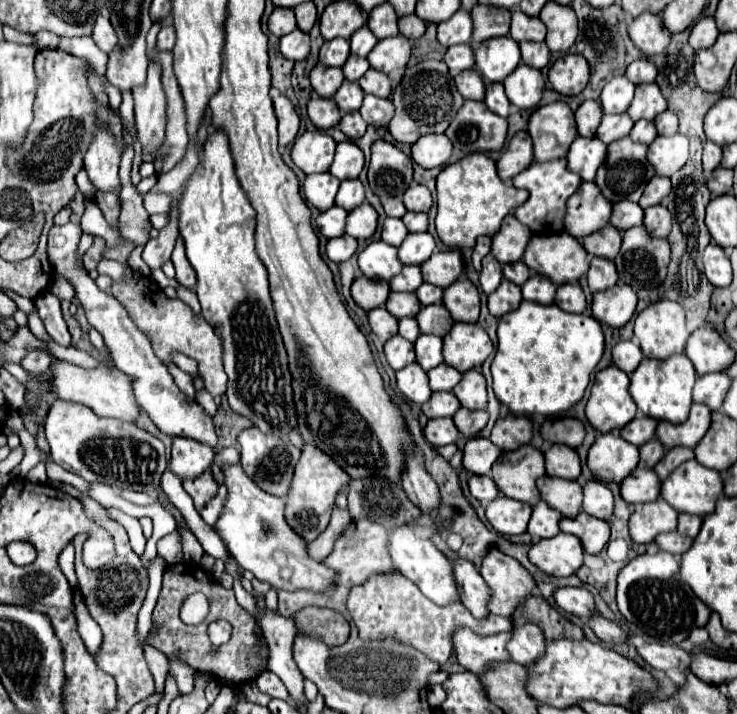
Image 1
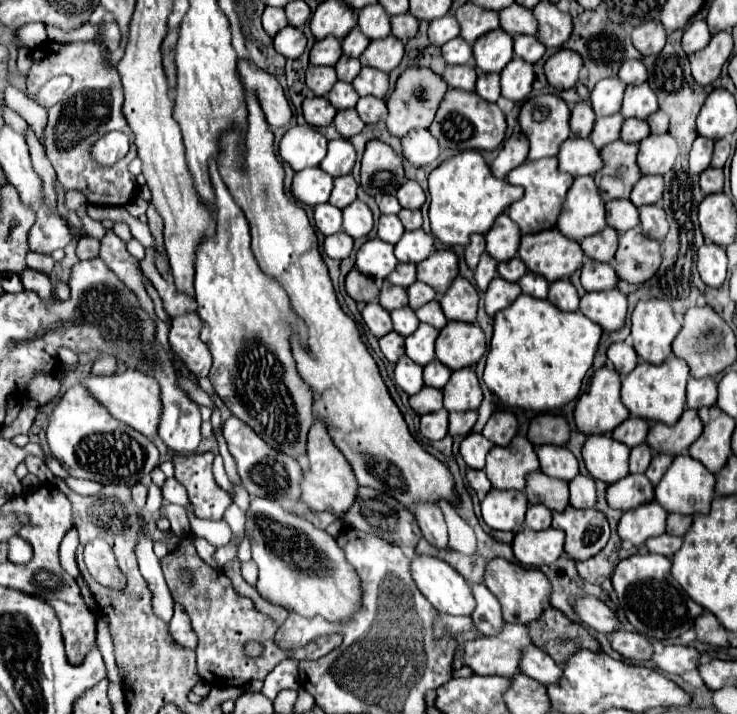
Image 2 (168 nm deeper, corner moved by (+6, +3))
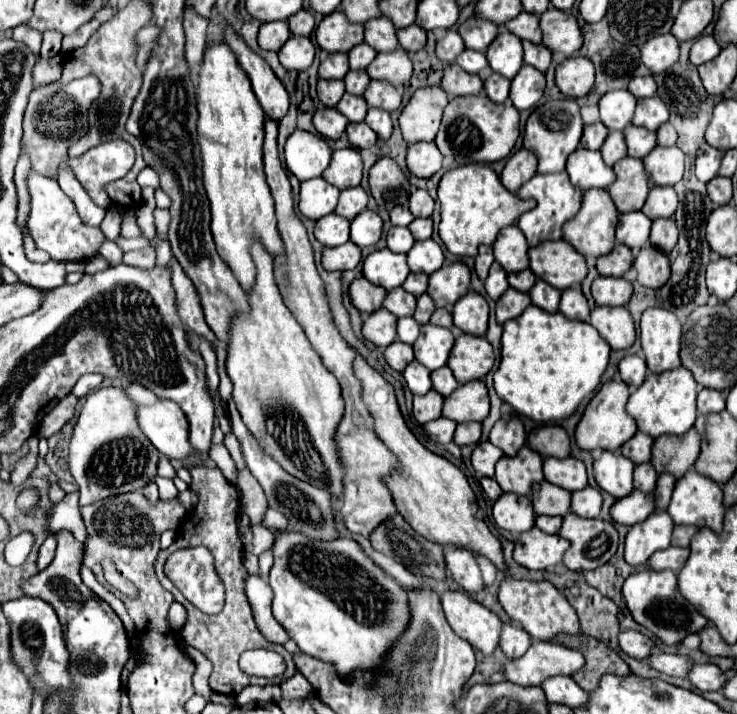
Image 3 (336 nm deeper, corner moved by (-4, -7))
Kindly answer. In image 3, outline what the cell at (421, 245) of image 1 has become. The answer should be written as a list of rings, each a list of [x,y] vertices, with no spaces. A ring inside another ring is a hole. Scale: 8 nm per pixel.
[[[421,240],[411,248],[411,252],[407,252],[407,264],[411,272],[433,274],[443,266],[443,260],[443,250],[435,240]]]

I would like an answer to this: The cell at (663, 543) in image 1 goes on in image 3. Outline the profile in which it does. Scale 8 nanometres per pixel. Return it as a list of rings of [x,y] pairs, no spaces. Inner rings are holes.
[[[669,546],[665,550],[655,552],[649,558],[649,564],[653,570],[671,570],[671,572],[679,572],[685,562],[689,558],[689,548],[677,548],[677,546]]]

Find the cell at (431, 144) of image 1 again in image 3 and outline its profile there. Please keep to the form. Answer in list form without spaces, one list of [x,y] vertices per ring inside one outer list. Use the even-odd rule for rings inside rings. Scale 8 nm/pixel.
[[[417,142],[407,150],[407,168],[417,178],[431,178],[435,172],[439,172],[441,162],[443,154],[439,154],[435,142]]]

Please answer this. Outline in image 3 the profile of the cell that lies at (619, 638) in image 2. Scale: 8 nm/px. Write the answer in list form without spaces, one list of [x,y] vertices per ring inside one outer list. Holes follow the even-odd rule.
[[[653,652],[647,658],[647,664],[663,674],[669,676],[679,676],[685,678],[687,676],[687,668],[691,666],[691,660],[685,656],[677,656],[677,654],[663,654],[663,652]]]

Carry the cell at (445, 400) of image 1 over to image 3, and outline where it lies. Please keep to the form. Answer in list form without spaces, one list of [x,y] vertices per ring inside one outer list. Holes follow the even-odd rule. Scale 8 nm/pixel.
[[[435,390],[427,392],[427,396],[415,396],[413,398],[413,416],[417,418],[419,424],[437,420],[437,418],[441,418],[443,402],[445,402],[445,398],[439,396]]]

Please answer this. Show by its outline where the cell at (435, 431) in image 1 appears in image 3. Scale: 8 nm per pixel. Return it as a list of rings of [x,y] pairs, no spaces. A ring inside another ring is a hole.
[[[439,418],[439,420],[427,422],[427,424],[423,426],[423,430],[429,434],[429,438],[431,438],[433,442],[437,442],[437,444],[449,444],[449,442],[453,442],[455,426],[457,426],[457,422],[447,420],[447,418]]]

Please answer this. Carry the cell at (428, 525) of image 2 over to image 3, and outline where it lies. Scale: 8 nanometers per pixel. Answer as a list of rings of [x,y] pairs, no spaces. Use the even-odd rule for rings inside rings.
[[[449,544],[449,548],[445,546],[445,566],[463,590],[477,592],[479,588],[483,588],[479,566],[469,550],[457,548],[455,544]]]

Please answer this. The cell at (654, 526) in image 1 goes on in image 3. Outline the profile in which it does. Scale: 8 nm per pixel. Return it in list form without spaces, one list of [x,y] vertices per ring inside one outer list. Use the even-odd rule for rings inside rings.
[[[653,512],[645,522],[629,528],[625,538],[625,560],[633,566],[641,566],[657,550],[665,550],[671,544],[673,520],[667,512]]]

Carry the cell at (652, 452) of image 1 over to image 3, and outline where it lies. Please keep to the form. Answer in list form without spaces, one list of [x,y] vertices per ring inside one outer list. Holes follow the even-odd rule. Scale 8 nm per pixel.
[[[649,462],[639,464],[639,466],[635,466],[633,480],[635,480],[635,488],[639,488],[643,492],[653,492],[655,490],[655,482],[657,482],[657,472]]]

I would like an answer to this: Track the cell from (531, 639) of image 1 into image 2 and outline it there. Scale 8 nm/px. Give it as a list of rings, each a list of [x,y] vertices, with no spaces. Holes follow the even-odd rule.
[[[527,646],[521,656],[521,674],[537,680],[543,686],[549,686],[559,682],[563,668],[537,646]]]

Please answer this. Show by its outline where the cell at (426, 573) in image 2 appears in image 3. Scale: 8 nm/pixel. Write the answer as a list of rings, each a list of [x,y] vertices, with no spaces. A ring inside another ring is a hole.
[[[447,590],[439,598],[449,626],[473,648],[479,648],[483,654],[493,654],[499,644],[501,620],[465,590]]]

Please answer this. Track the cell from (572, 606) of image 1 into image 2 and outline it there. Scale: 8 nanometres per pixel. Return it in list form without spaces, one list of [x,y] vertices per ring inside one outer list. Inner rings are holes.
[[[583,596],[577,600],[575,608],[577,608],[577,614],[581,616],[581,620],[597,632],[611,634],[613,630],[621,628],[621,620],[617,618],[617,614],[597,598]]]

